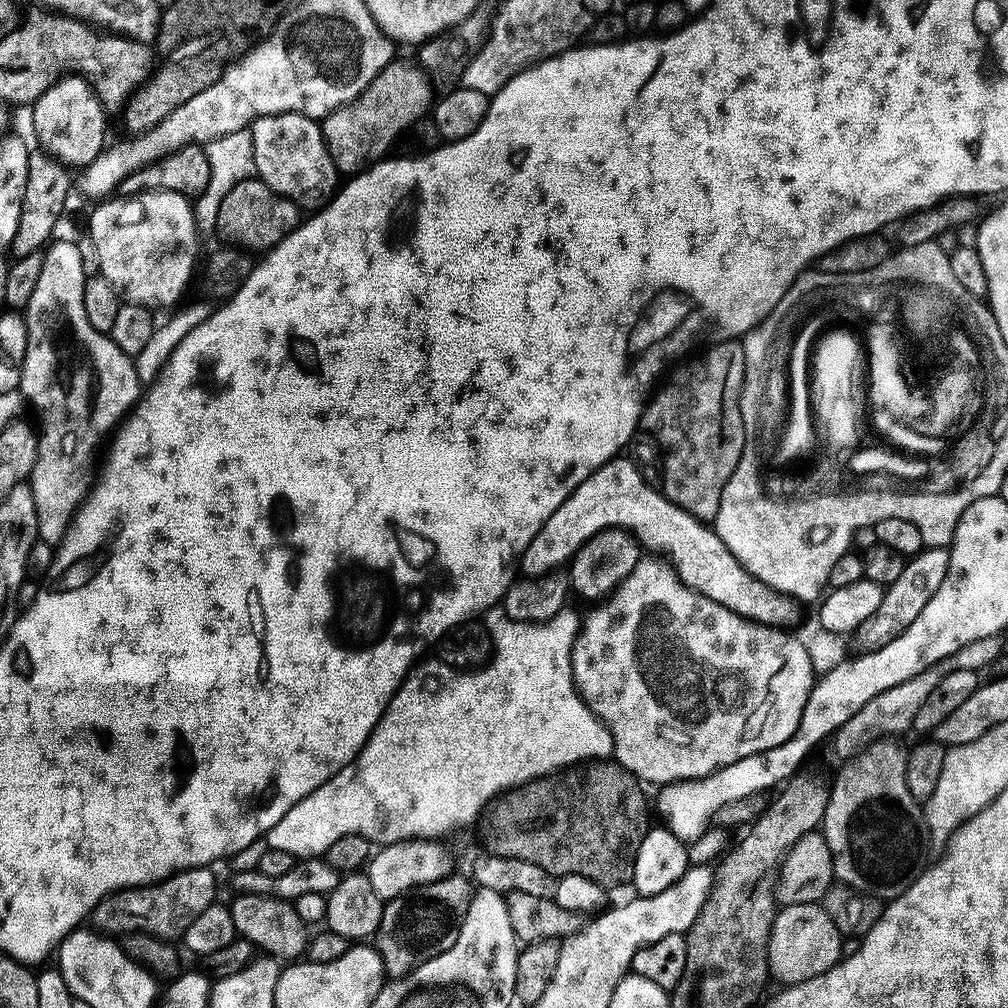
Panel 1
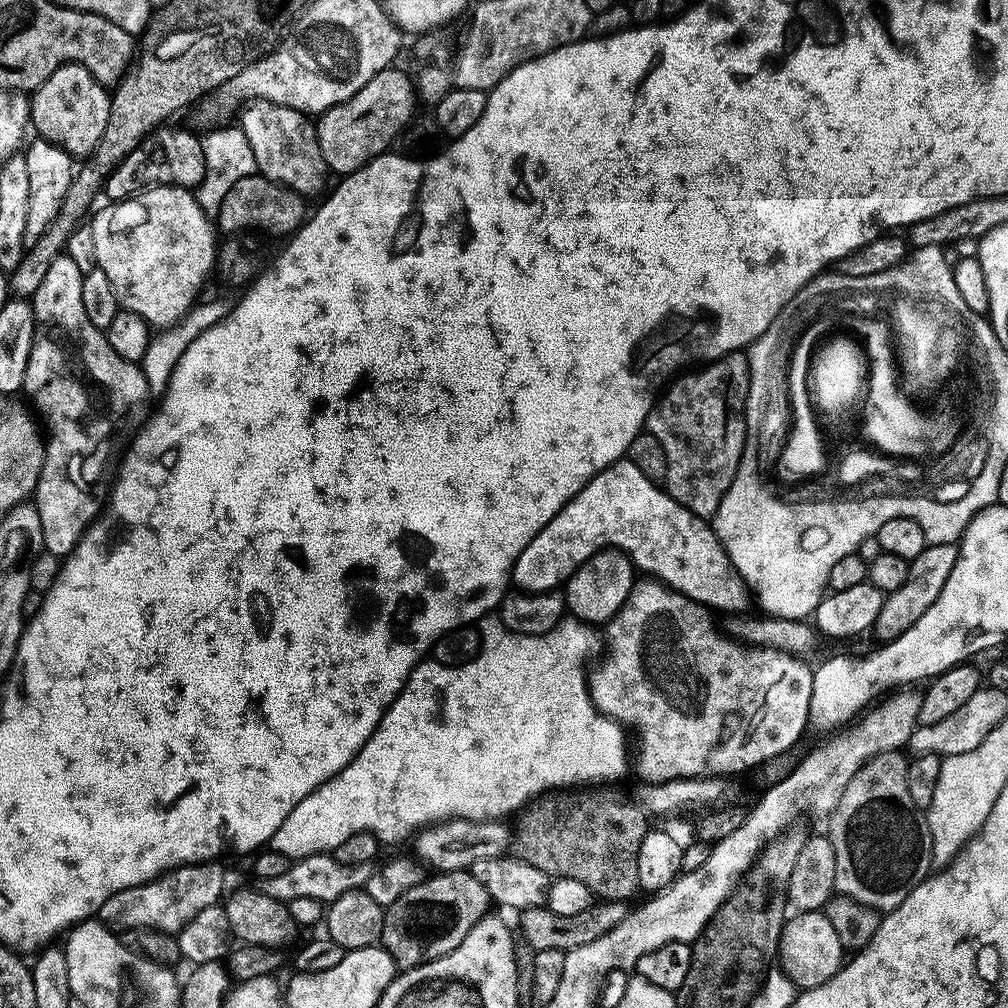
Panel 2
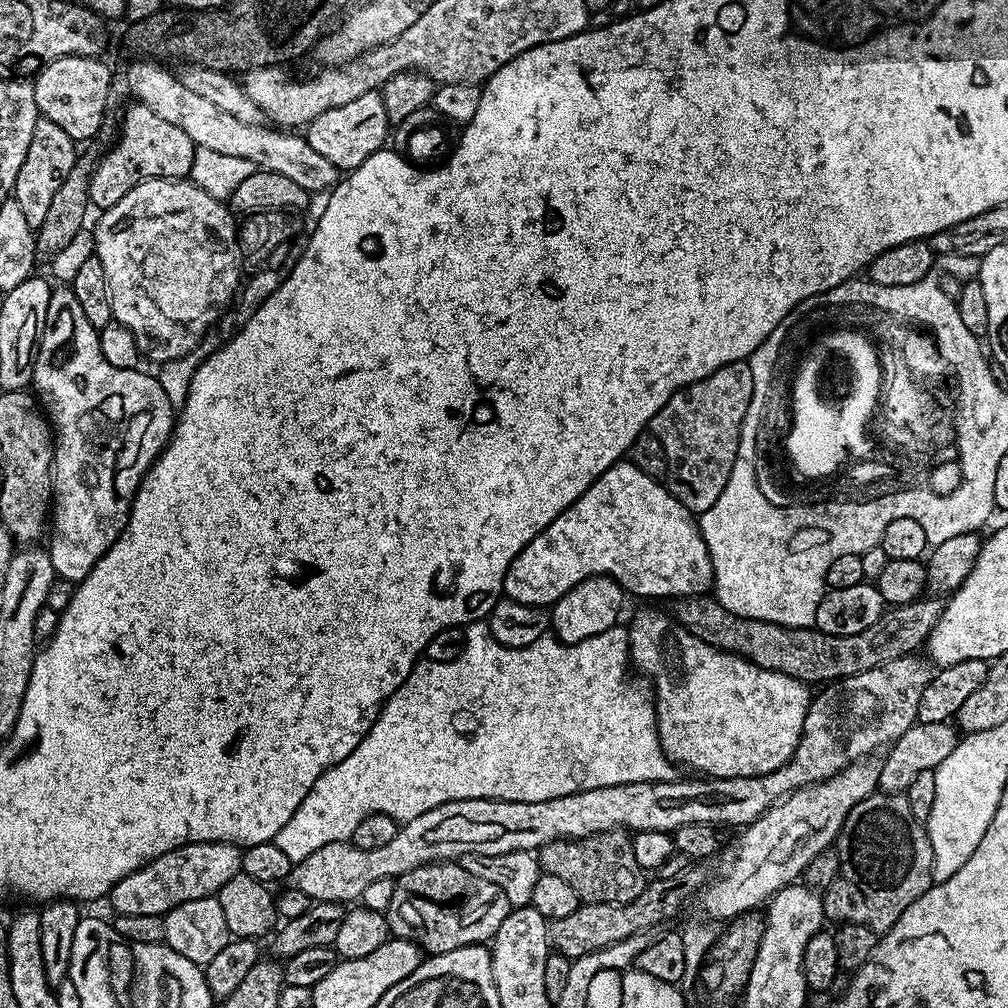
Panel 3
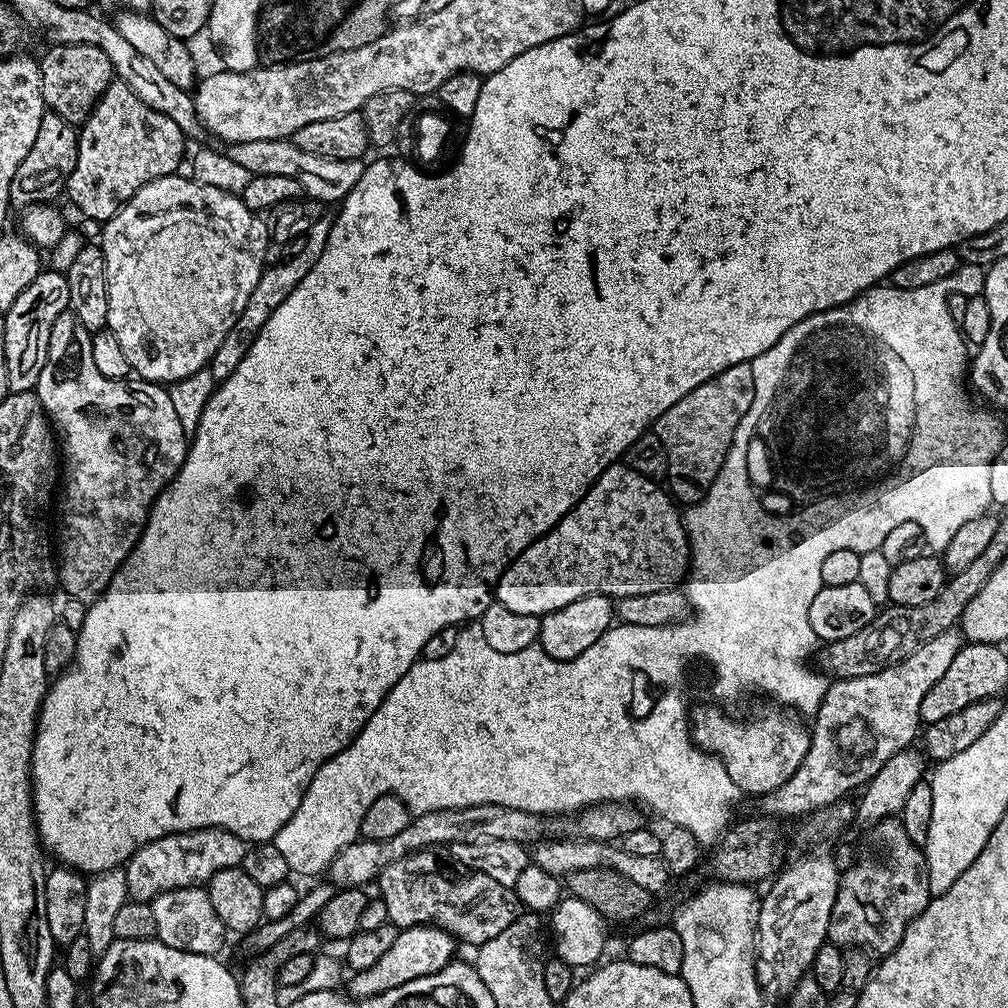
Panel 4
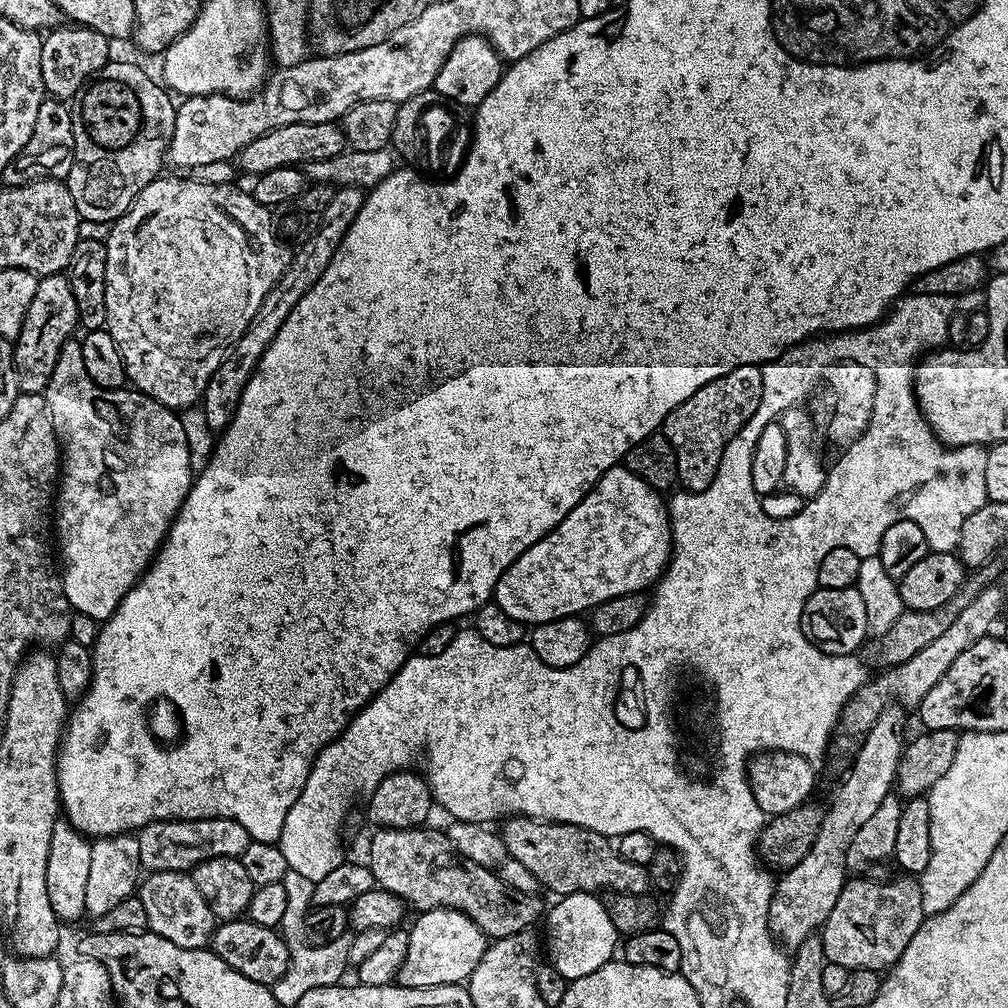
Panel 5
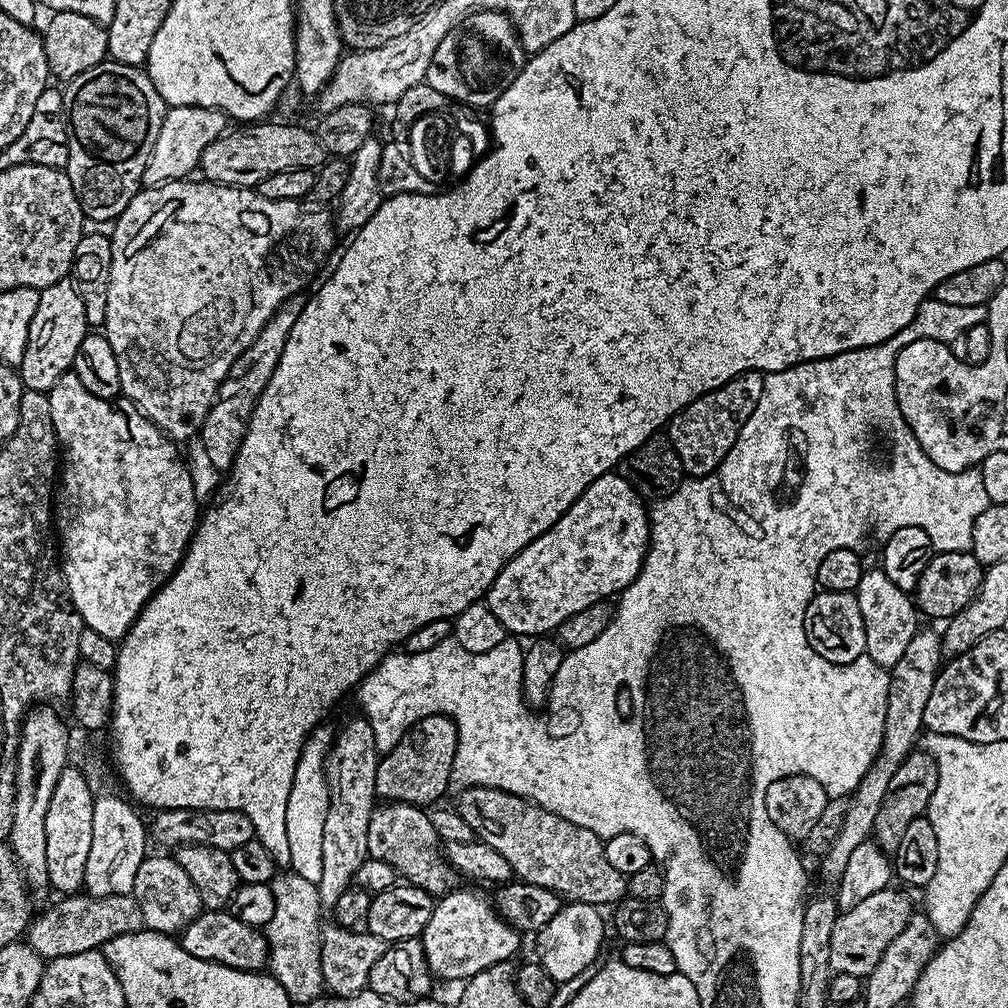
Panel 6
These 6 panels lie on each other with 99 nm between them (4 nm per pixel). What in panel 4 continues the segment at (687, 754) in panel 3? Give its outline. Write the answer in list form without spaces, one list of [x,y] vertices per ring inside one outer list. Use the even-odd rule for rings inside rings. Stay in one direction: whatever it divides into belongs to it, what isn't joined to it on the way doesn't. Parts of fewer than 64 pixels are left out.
[[[772,706],[769,712],[739,724],[724,716],[720,708],[700,708],[691,713],[690,731],[692,741],[702,751],[720,757],[726,766],[726,774],[730,774],[730,782],[734,782],[741,793],[748,795],[749,792],[753,798],[759,798],[768,792],[776,792],[792,777],[794,770],[802,766],[802,758],[806,758],[810,734],[805,725],[803,728],[795,718],[795,715]]]

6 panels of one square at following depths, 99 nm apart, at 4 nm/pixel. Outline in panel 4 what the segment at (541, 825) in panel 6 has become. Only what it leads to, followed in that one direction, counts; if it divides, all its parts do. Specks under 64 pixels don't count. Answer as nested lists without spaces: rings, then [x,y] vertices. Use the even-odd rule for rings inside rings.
[[[545,838],[531,849],[530,856],[538,866],[542,866],[542,870],[546,870],[546,874],[554,874],[555,876],[566,878],[572,872],[608,868],[611,872],[617,872],[626,878],[630,878],[630,882],[642,886],[642,890],[653,894],[659,894],[664,886],[672,880],[669,868],[661,855],[649,857],[646,855],[630,854],[624,851],[623,847],[602,840]]]

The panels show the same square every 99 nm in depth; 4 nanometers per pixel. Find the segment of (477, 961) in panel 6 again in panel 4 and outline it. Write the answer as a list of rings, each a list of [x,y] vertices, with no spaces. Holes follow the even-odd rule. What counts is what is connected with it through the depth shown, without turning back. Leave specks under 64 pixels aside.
[[[419,924],[413,928],[402,928],[397,931],[394,946],[370,966],[370,970],[362,970],[351,978],[351,995],[356,998],[377,996],[386,990],[394,990],[394,986],[406,986],[406,982],[414,982],[414,978],[422,978],[426,974],[434,974],[442,970],[447,964],[453,963],[452,956],[458,949],[457,941],[441,928],[434,928],[431,924]]]

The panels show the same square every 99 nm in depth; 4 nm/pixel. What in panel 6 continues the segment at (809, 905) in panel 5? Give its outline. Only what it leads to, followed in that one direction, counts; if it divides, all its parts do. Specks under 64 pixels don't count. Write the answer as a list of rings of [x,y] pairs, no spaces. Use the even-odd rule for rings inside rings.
[[[921,627],[914,634],[914,638],[910,638],[910,642],[906,645],[906,651],[902,654],[902,658],[898,658],[898,662],[888,673],[886,722],[884,723],[884,737],[880,743],[880,752],[876,755],[876,761],[870,766],[870,770],[864,775],[856,791],[851,793],[848,800],[846,818],[842,822],[842,830],[838,830],[838,838],[828,847],[827,852],[823,853],[822,856],[824,865],[821,866],[820,872],[826,879],[832,880],[831,882],[839,881],[842,870],[846,870],[846,861],[850,859],[852,851],[858,846],[862,846],[862,842],[872,836],[874,817],[878,815],[878,806],[882,802],[882,798],[886,798],[886,786],[890,782],[890,778],[894,778],[894,770],[898,770],[900,763],[908,757],[908,753],[917,747],[916,735],[922,732],[924,728],[926,702],[930,699],[930,690],[934,690],[936,674],[942,667],[940,637],[941,633],[937,629],[935,632],[932,628]]]

